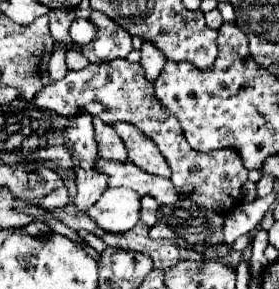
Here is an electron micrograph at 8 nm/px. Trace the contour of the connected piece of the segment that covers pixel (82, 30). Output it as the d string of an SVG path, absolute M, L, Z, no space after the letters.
M75 19L73 25L71 25L71 31L69 31L71 39L79 45L85 45L85 43L91 43L97 35L97 27L93 23L89 23L89 19Z

